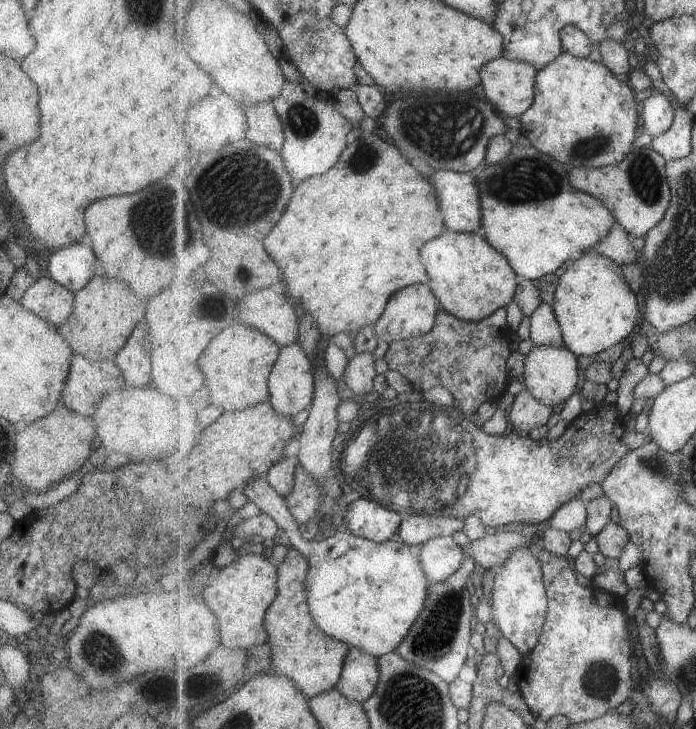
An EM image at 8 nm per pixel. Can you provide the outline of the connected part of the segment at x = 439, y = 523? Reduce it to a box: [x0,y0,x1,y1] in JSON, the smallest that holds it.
[398,513,466,548]

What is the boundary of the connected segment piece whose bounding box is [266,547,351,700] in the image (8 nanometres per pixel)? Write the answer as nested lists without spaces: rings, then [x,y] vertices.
[[[294,547],[278,567],[278,598],[266,612],[266,628],[271,628],[270,642],[273,648],[271,672],[292,678],[295,684],[311,700],[322,692],[335,689],[351,650],[346,642],[337,640],[323,632],[312,615],[308,603],[307,577],[310,560]]]

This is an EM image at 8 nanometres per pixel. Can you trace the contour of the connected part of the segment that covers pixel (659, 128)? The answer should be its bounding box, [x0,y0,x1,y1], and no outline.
[643,89,676,137]

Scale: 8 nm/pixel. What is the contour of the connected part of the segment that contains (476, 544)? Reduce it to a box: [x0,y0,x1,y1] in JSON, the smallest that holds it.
[464,530,531,568]

